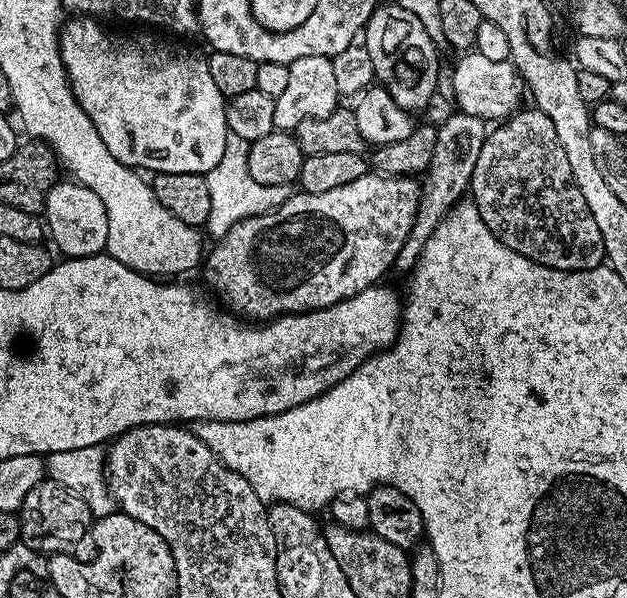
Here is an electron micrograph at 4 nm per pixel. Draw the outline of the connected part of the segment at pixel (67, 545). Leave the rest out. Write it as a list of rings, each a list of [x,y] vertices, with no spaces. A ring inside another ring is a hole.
[[[43,481],[27,493],[27,497],[21,502],[19,512],[21,521],[20,542],[25,543],[31,549],[40,551],[46,556],[68,555],[76,552],[81,542],[88,540],[91,528],[95,522],[95,516],[78,495],[68,491],[61,483]]]

